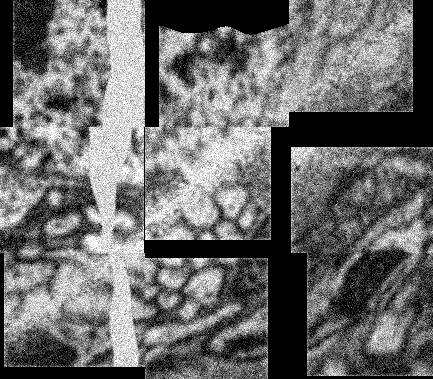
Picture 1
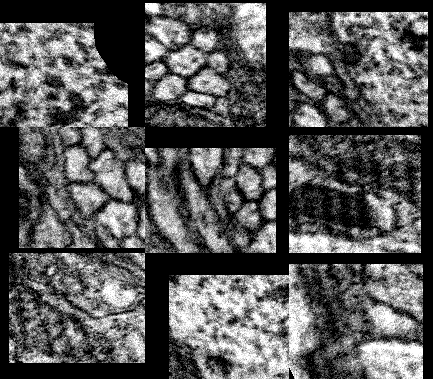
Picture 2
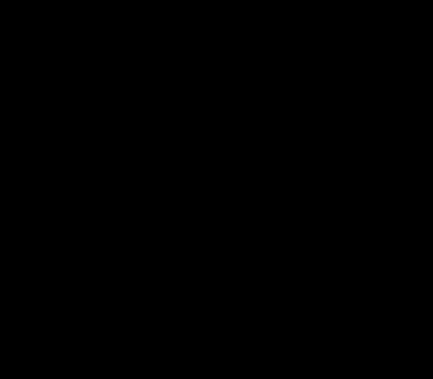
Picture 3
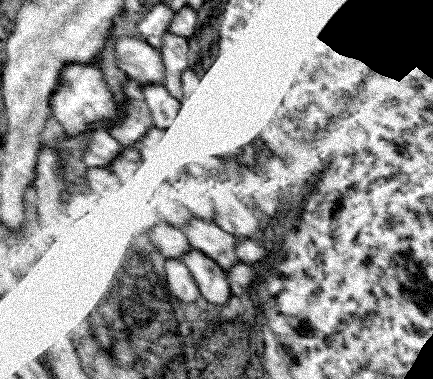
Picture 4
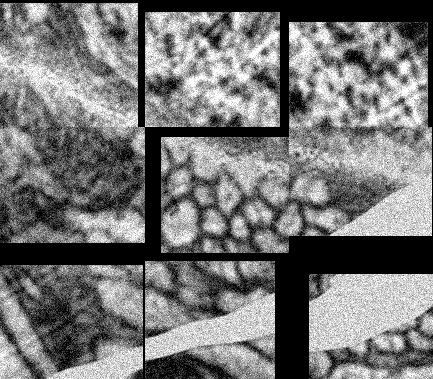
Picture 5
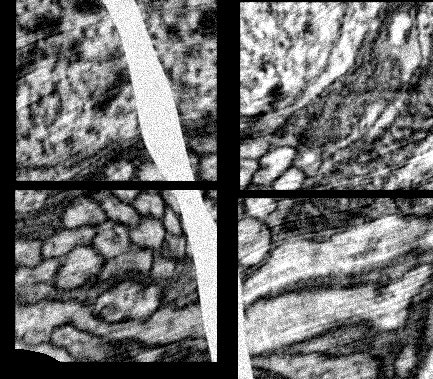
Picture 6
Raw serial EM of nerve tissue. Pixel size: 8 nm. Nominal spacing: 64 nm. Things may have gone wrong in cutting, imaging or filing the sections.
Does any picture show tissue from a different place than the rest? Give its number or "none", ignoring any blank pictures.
none

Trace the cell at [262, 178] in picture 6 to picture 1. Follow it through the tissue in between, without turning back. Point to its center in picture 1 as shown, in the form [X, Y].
[230, 202]

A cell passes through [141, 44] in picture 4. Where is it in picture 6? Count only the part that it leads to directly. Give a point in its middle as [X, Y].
[83, 264]

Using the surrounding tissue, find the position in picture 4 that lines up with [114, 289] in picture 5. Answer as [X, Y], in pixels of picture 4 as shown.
[15, 230]

